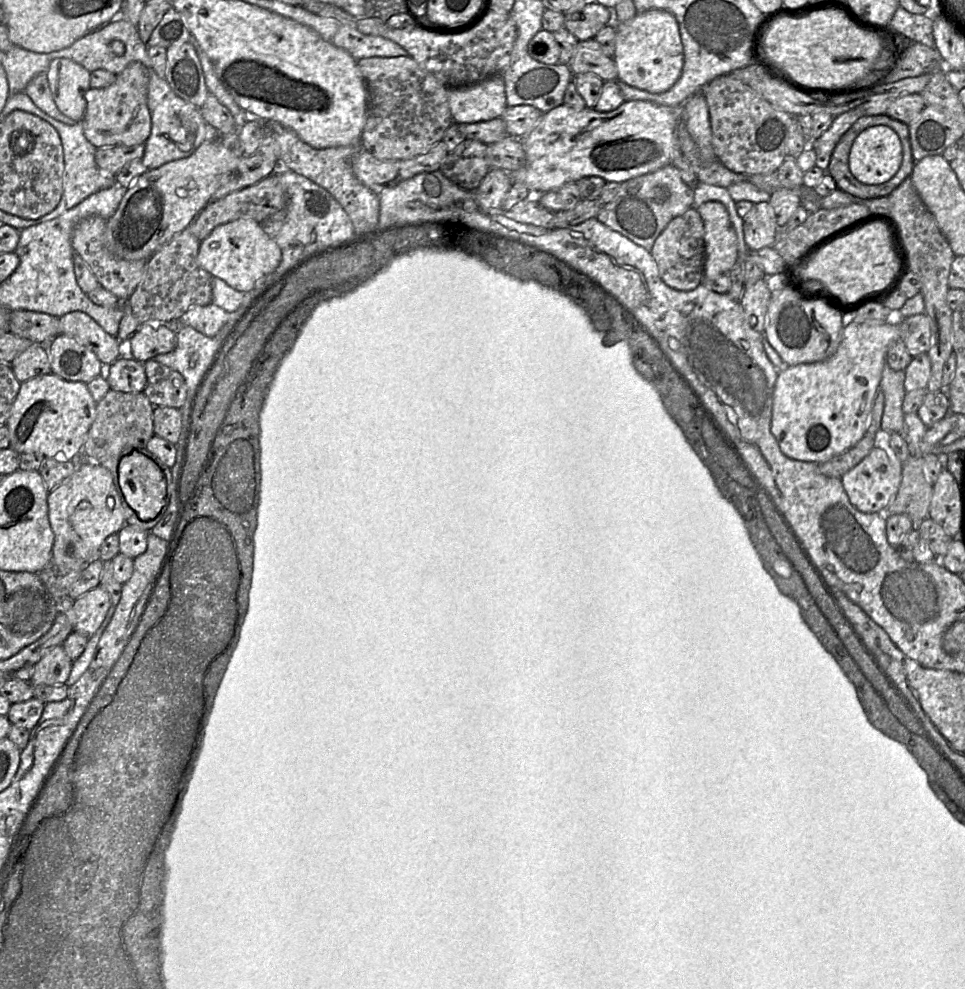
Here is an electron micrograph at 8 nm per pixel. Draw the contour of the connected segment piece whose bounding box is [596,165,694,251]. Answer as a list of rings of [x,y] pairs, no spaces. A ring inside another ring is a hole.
[[[673,165],[664,166],[657,171],[622,182],[621,193],[599,211],[596,219],[612,230],[627,237],[637,245],[651,251],[655,240],[667,227],[669,222],[684,214],[694,203],[694,187],[686,184],[679,170]]]

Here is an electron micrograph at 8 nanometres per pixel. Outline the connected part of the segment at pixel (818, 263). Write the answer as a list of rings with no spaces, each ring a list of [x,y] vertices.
[[[868,224],[819,251],[797,273],[803,284],[821,286],[845,302],[858,303],[888,289],[896,280],[900,266],[885,224]]]

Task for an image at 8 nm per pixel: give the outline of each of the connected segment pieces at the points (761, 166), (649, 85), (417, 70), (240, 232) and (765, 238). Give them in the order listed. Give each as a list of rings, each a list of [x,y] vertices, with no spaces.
[[[729,74],[717,77],[697,93],[702,93],[707,101],[717,160],[738,174],[776,172],[787,157],[786,144],[794,117],[775,108],[759,93]]]
[[[665,10],[637,13],[632,19],[615,28],[616,42],[613,60],[618,71],[618,81],[658,94],[671,89],[681,76],[684,50],[679,25],[675,16]]]
[[[410,56],[363,58],[357,60],[357,66],[368,90],[367,118],[360,137],[360,149],[381,160],[405,160],[425,153],[442,141],[454,120],[449,106],[448,88],[435,76],[421,68]]]
[[[242,218],[217,226],[201,241],[197,262],[213,277],[243,293],[251,291],[258,281],[279,266],[282,252],[262,226],[250,218]]]
[[[768,202],[754,203],[743,220],[744,239],[750,250],[774,246],[779,227],[775,221],[774,210]]]

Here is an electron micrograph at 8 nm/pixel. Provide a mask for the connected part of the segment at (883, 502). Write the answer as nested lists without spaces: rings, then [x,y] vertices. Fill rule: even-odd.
[[[875,446],[854,468],[845,473],[841,483],[851,504],[863,513],[885,513],[898,492],[902,477],[902,462],[889,449]]]

